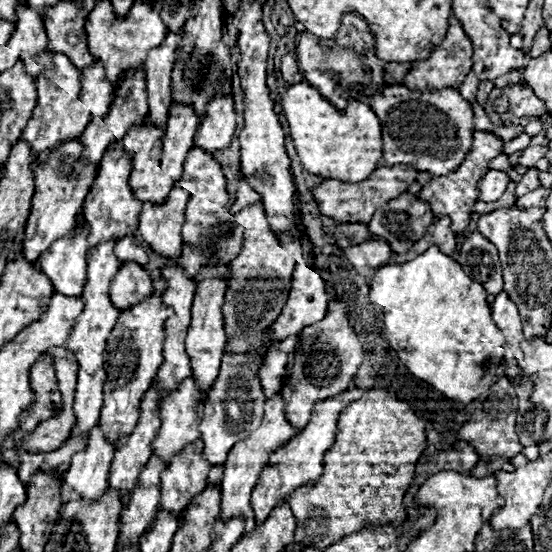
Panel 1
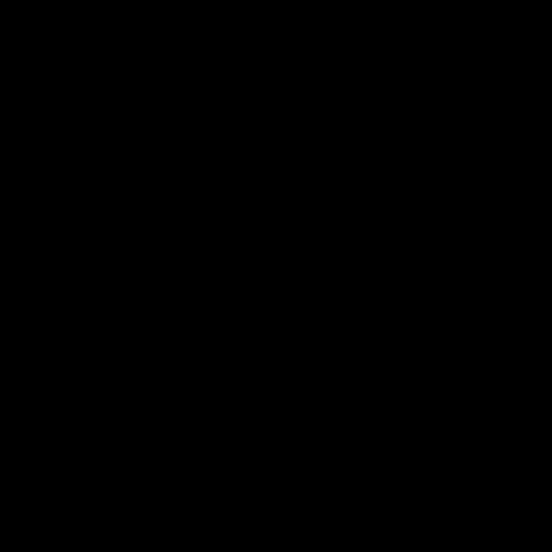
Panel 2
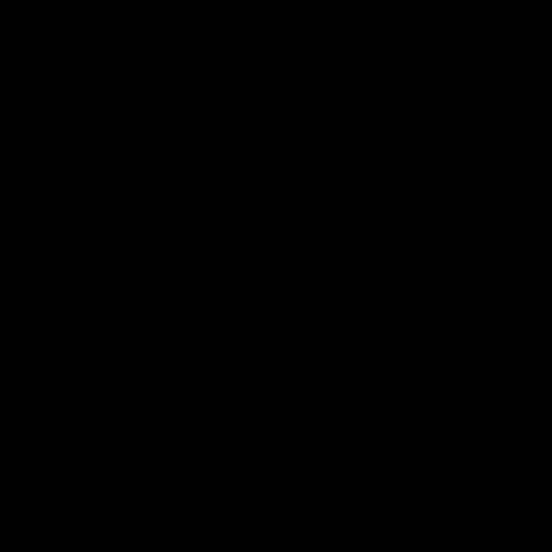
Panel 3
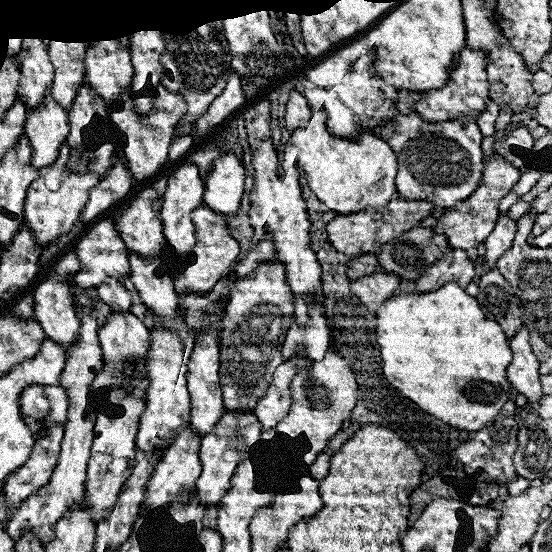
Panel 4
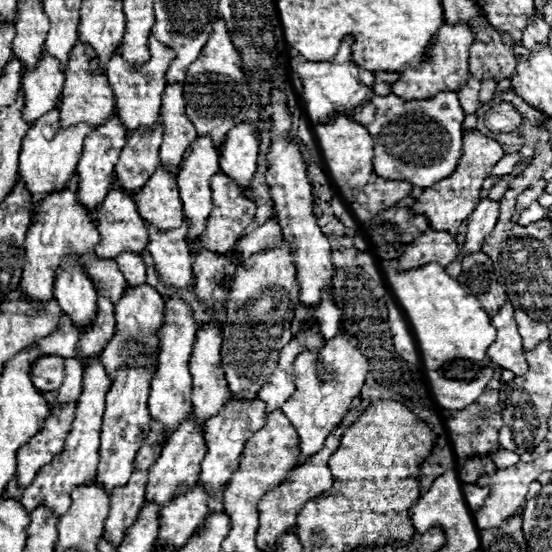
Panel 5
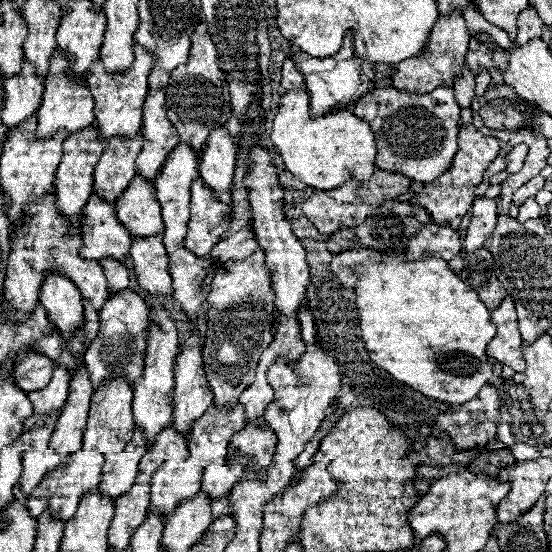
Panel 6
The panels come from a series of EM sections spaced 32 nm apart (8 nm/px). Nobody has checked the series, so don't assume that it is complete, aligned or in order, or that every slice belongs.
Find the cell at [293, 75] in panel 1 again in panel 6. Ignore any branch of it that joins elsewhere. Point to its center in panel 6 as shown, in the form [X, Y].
[291, 79]

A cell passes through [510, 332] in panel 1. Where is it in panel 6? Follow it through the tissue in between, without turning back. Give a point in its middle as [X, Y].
[506, 349]

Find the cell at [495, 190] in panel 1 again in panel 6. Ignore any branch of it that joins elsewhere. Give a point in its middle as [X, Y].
[485, 212]

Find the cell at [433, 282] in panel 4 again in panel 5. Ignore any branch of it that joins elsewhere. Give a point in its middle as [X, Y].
[432, 246]

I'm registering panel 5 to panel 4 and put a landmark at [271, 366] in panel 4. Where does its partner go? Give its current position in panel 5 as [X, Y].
[277, 345]

